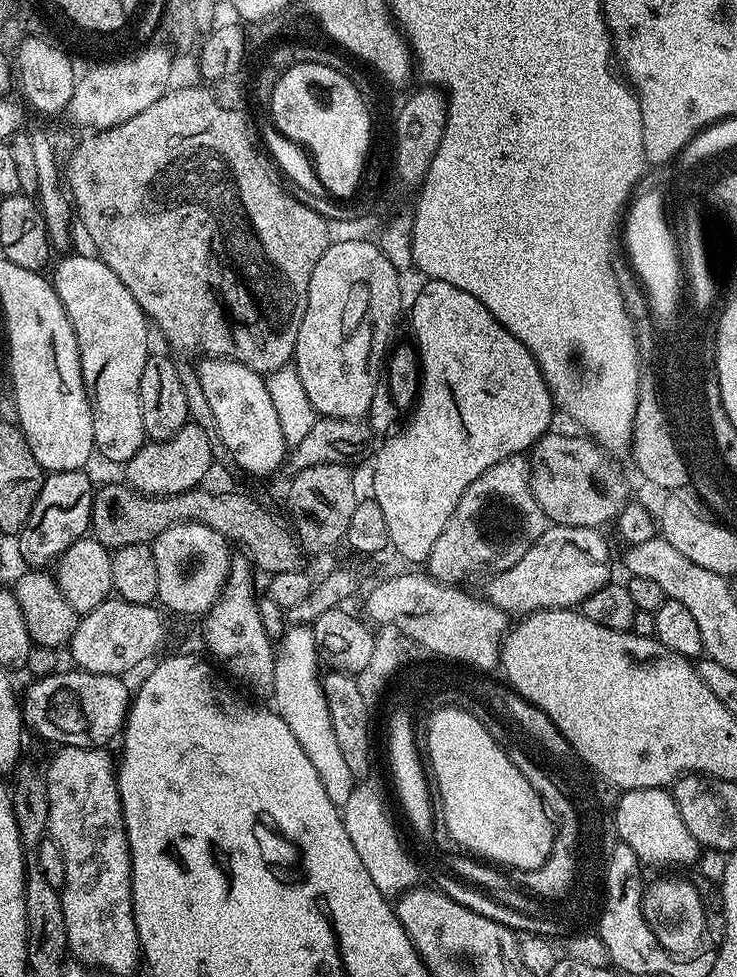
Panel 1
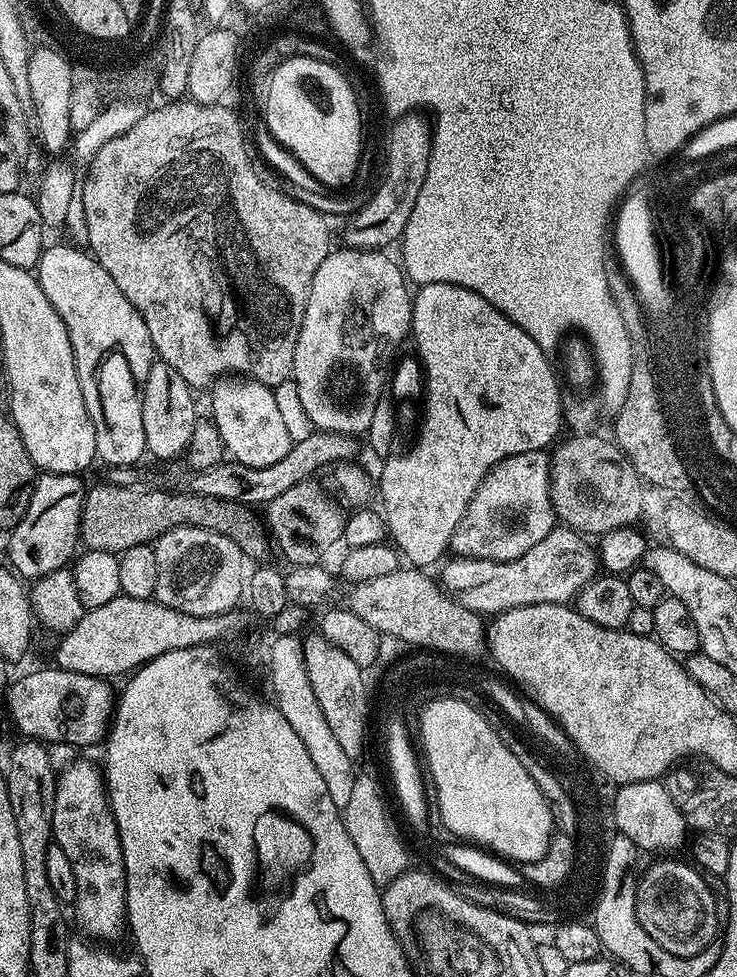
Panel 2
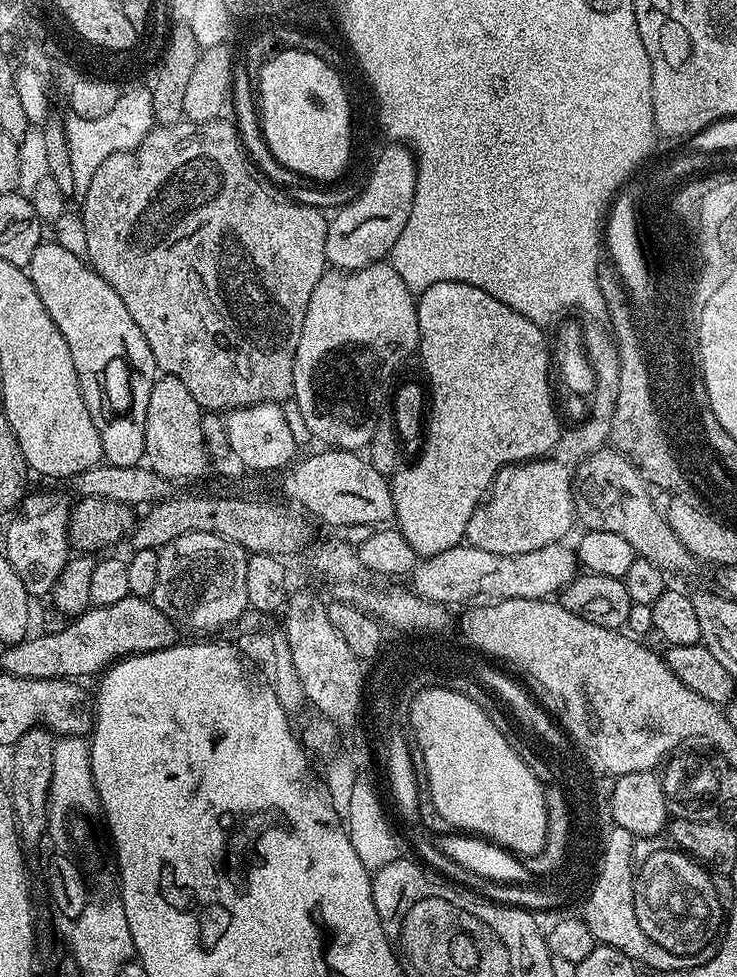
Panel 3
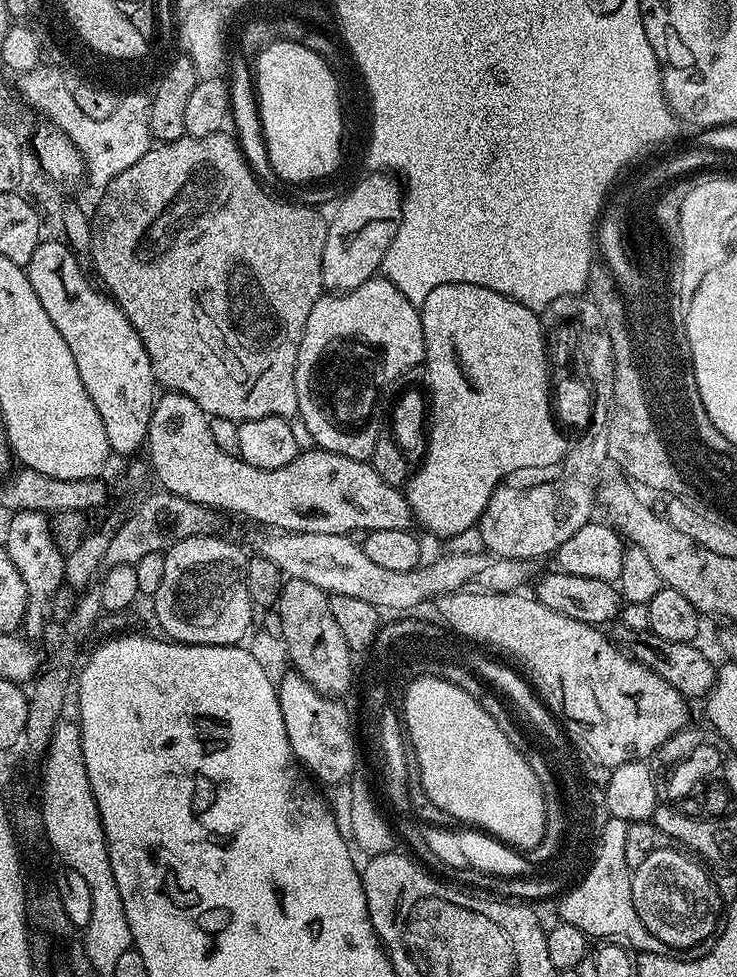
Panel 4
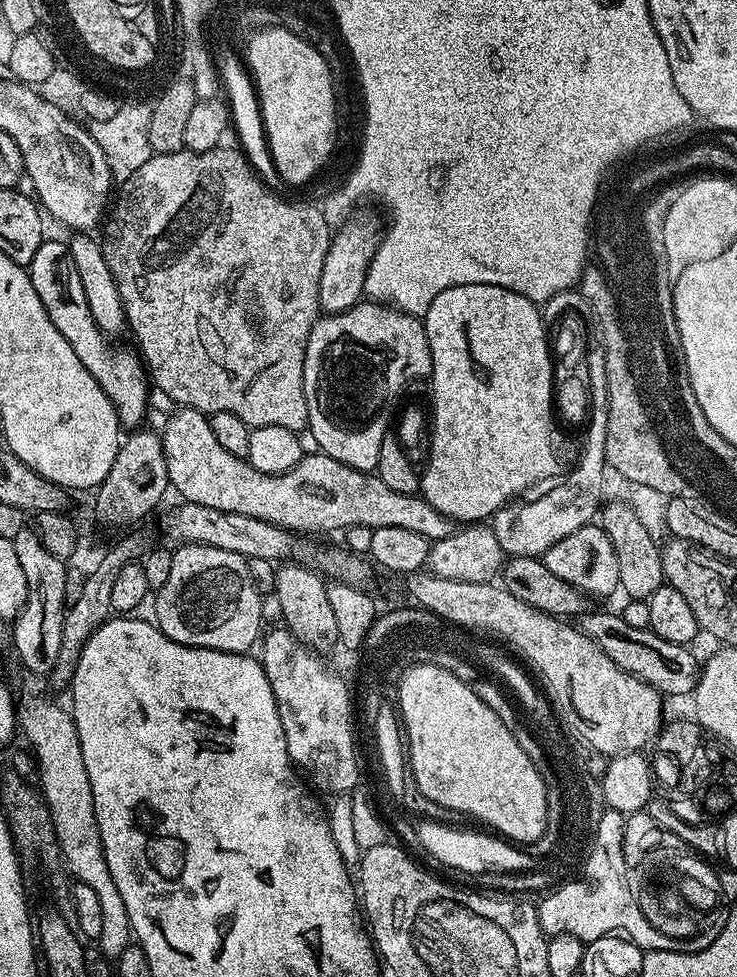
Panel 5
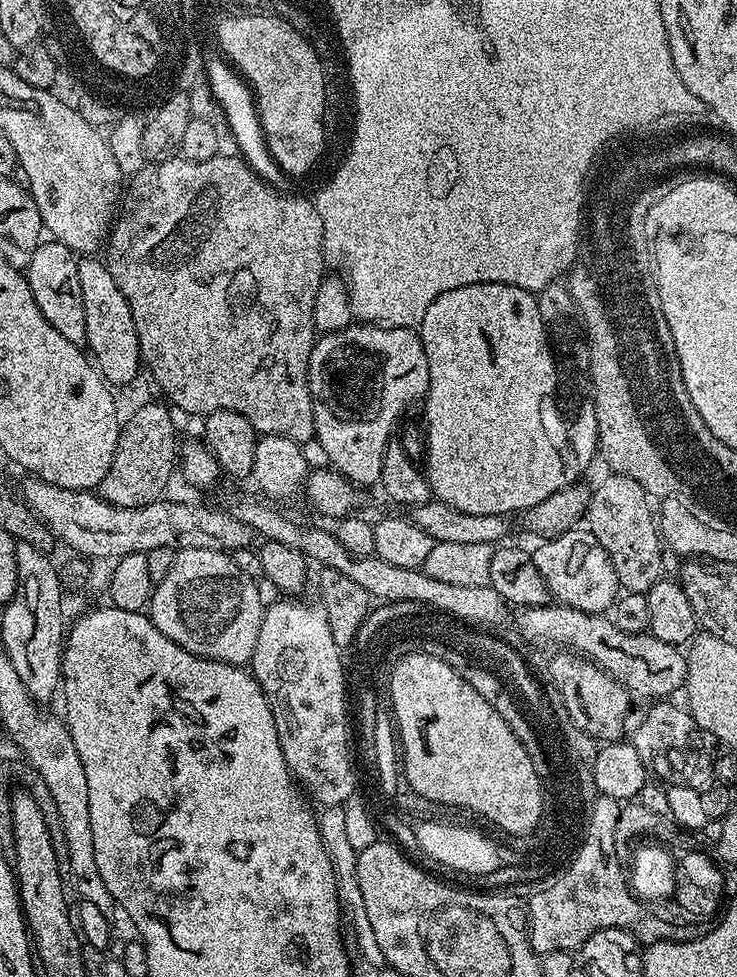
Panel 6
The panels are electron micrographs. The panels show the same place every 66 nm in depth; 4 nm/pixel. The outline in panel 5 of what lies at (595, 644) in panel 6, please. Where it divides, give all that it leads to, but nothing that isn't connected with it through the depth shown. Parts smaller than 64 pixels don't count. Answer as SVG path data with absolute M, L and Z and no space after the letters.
M589 610L579 617L578 627L585 632L596 645L606 654L606 658L613 660L622 670L639 680L645 680L654 690L658 690L665 697L688 696L691 697L700 681L701 661L691 647L674 642L666 642L666 638L658 638L648 628L635 628L626 626L623 615L612 612L595 612Z

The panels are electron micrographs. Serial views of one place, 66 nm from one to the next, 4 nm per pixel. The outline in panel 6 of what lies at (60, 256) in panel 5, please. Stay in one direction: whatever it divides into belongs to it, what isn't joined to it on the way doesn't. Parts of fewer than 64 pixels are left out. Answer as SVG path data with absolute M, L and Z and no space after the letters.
M41 242L34 250L26 269L28 285L38 302L38 310L66 338L66 342L83 345L84 338L84 303L80 297L80 264L73 251L59 242Z

